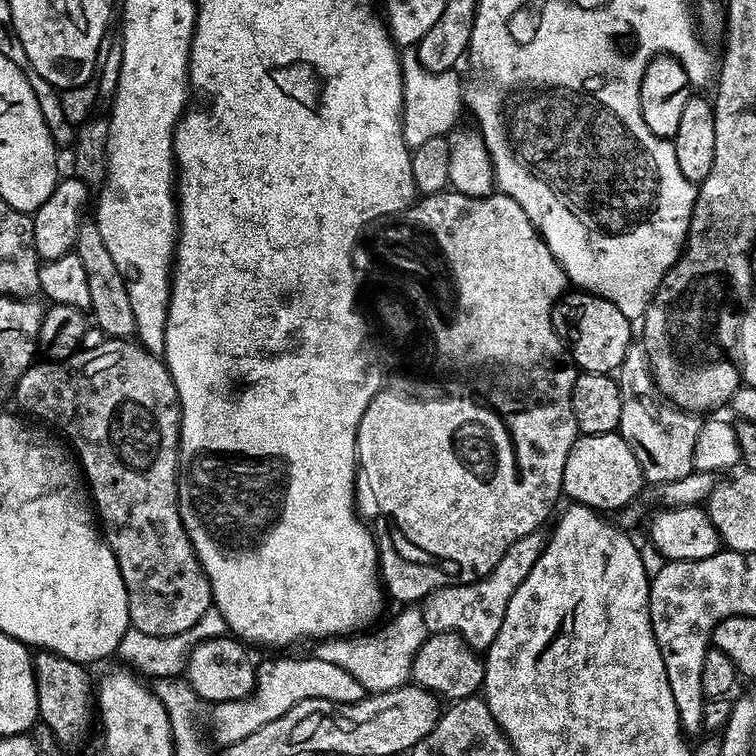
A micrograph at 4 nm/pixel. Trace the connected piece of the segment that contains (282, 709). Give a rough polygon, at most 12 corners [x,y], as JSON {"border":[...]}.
{"border":[[280,654],[255,665],[246,699],[211,709],[217,745],[306,698],[349,699],[341,666]]}

